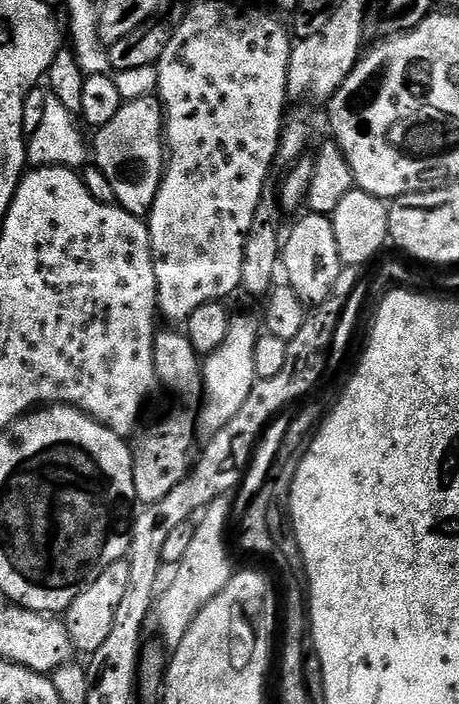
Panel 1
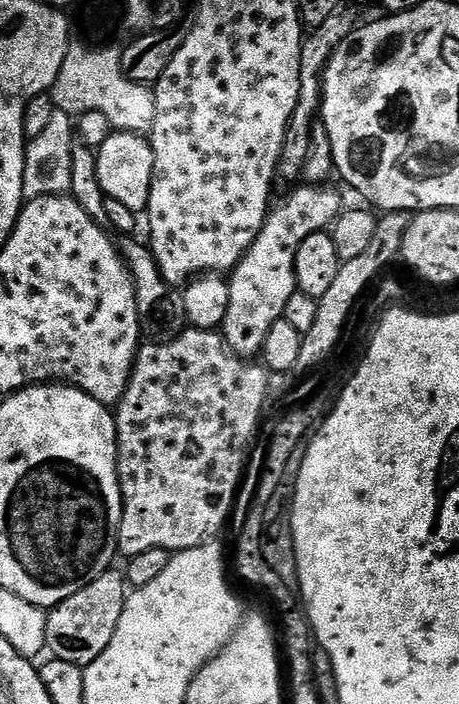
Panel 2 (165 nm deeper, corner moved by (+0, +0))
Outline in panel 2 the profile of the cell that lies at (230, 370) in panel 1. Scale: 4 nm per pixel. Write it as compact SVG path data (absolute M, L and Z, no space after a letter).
M332 186L296 187L300 188L294 189L277 208L275 205L269 211L262 230L230 273L230 310L226 310L222 335L228 351L237 356L256 358L261 355L270 326L284 318L290 294L298 291L294 270L298 246L302 246L310 234L325 231L342 211L339 194L328 188Z

